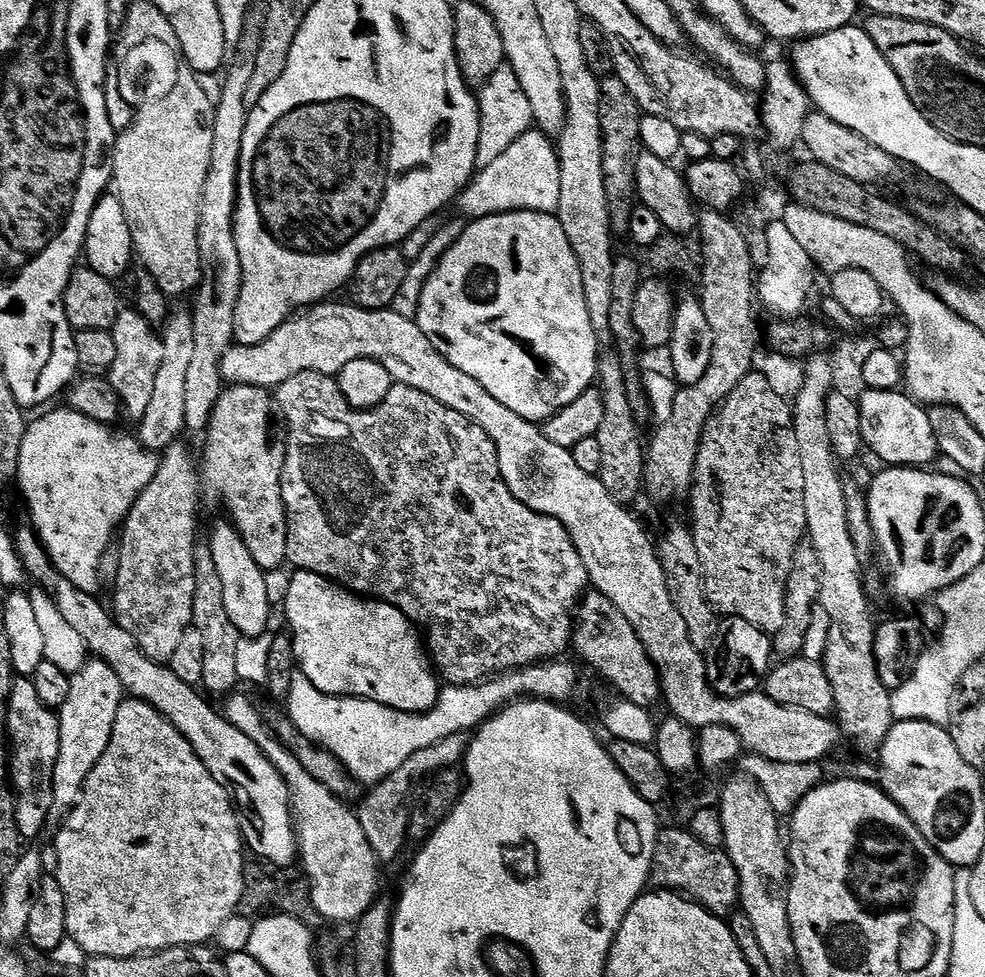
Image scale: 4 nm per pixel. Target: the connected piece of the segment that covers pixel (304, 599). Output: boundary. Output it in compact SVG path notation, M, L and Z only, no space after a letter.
M296 570L291 573L282 611L288 615L288 624L292 627L290 637L295 667L306 674L322 694L353 696L390 706L399 712L429 712L435 706L442 691L437 669L422 643L421 633L404 617L402 610L382 600L365 598L324 576Z

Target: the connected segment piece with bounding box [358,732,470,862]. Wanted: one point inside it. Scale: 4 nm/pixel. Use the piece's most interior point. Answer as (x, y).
(383, 814)

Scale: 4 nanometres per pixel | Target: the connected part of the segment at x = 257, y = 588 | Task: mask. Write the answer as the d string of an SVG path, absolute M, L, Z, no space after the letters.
M225 522L212 528L212 540L207 541L209 550L214 554L214 566L218 566L218 582L222 590L222 606L230 614L230 622L239 630L241 637L262 636L269 631L268 615L274 612L274 605L267 600L265 569L254 562L246 542L240 537L235 524Z

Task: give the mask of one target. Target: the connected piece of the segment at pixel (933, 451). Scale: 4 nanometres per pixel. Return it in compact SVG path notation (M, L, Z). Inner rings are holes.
M865 389L858 398L860 405L859 418L862 425L864 445L873 454L878 456L883 465L889 467L927 467L934 458L939 457L937 438L934 437L934 428L930 425L927 409L911 395L892 389L890 391L874 391Z

